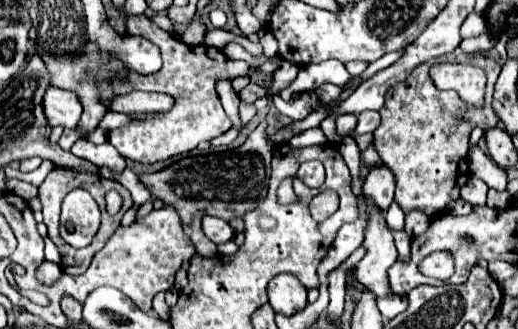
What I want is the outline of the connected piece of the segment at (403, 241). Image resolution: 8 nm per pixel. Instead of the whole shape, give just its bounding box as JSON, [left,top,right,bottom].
[391,230,411,260]

